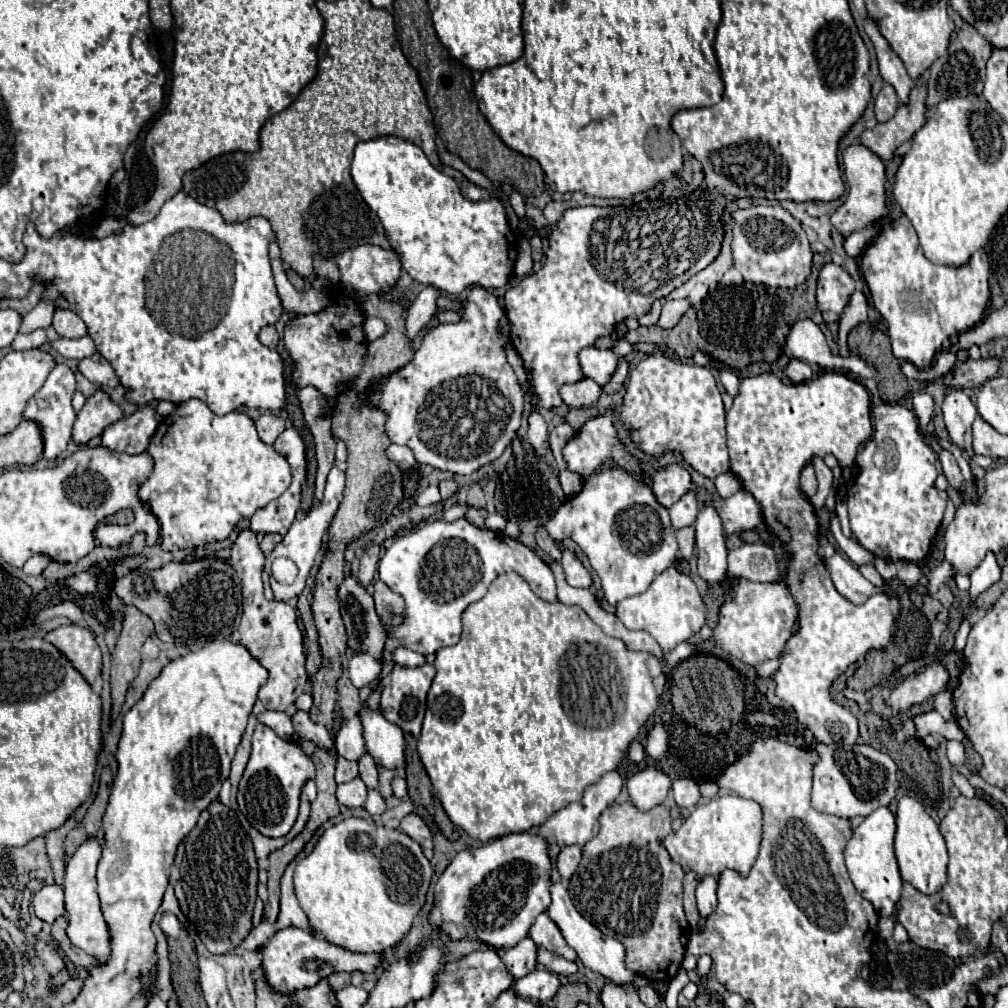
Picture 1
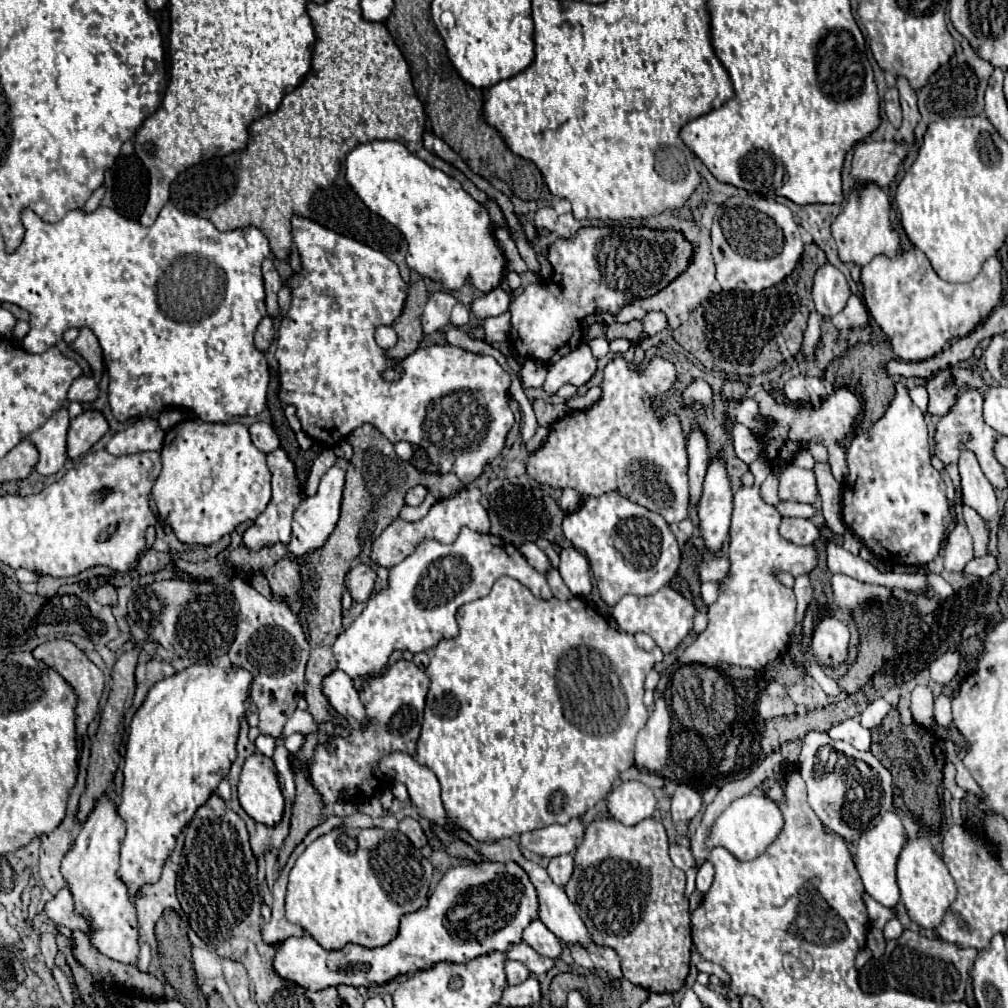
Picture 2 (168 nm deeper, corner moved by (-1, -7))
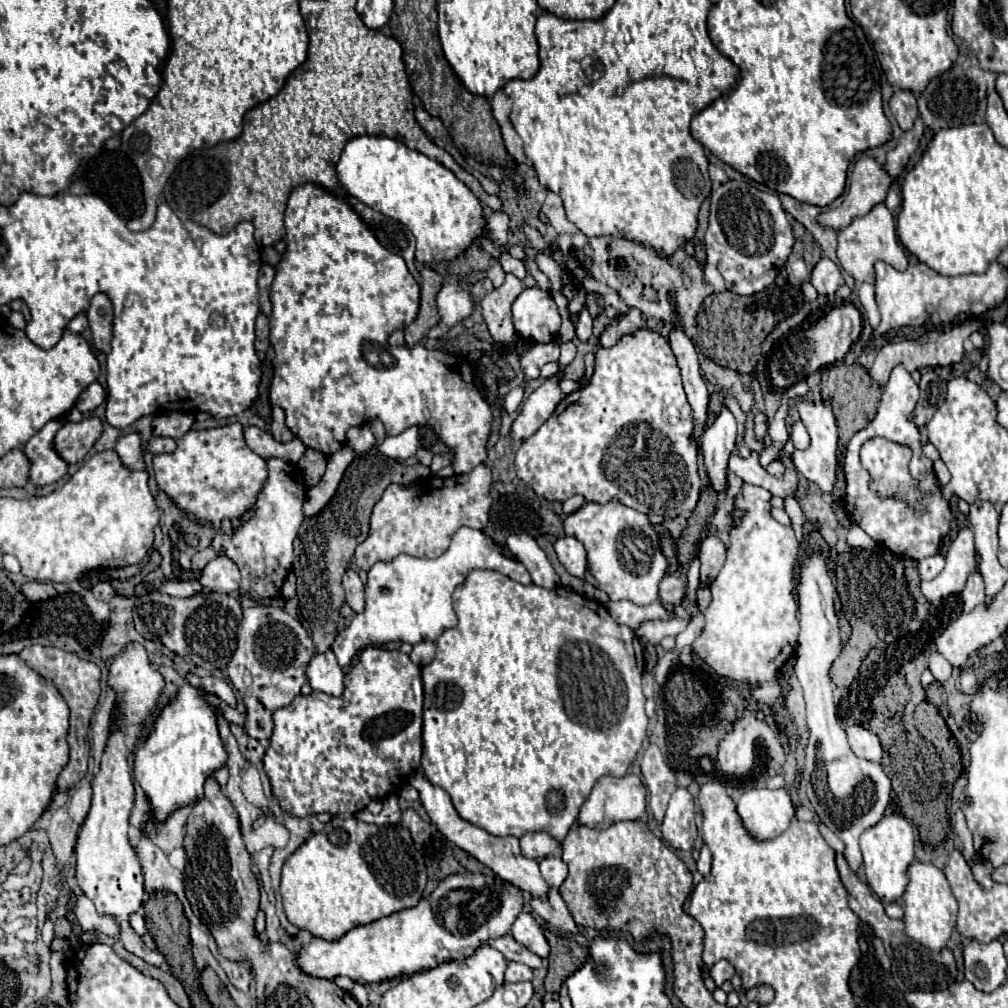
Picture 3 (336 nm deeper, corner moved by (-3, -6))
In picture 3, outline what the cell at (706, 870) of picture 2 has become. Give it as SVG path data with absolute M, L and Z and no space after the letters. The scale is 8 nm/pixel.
M702 846L700 848L700 858L698 858L698 872L702 874L702 876L706 876L708 872L710 872L710 864L712 864L712 854L710 854L710 850L708 850L708 846Z

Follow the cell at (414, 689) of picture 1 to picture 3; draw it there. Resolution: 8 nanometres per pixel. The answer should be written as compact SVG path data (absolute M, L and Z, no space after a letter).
M368 646L358 654L358 662L350 668L350 672L344 676L344 692L342 696L330 696L324 692L312 690L308 696L298 694L288 706L276 710L272 716L274 720L274 730L270 736L270 746L266 748L262 756L262 766L264 772L270 778L272 784L272 794L278 798L278 804L282 810L290 812L292 816L304 818L304 816L314 816L320 812L330 812L332 816L352 816L368 806L370 800L382 800L390 794L396 794L408 778L420 770L420 756L422 756L422 680L420 680L420 666L416 666L408 654L402 654L400 650L384 650L376 646Z

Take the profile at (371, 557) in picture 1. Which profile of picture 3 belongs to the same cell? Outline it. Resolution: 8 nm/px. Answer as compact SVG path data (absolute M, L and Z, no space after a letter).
M346 570L342 584L344 584L344 590L346 590L346 604L354 612L364 610L364 584L362 584L360 576L354 570Z

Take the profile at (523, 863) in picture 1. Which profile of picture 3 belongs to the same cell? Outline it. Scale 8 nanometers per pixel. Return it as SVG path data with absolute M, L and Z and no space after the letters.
M452 874L414 908L358 926L334 942L312 938L312 942L302 946L296 964L316 978L332 980L336 976L348 976L360 984L412 976L442 962L466 958L486 940L510 934L510 926L522 906L522 892L510 882L504 886L500 878L496 880L484 874Z

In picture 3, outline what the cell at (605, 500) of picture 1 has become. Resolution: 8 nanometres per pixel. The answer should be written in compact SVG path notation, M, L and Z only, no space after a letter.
M588 502L566 518L564 530L584 544L588 552L588 572L610 600L630 600L638 606L658 602L658 584L666 574L668 562L660 552L658 534L648 522L648 516L620 502Z

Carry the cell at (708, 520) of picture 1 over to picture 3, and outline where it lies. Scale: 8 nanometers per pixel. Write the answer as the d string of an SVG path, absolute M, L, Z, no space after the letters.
M724 406L718 418L714 420L714 424L706 428L702 442L700 442L706 472L716 492L726 492L728 488L726 464L728 464L728 456L736 448L734 442L736 442L736 420L732 412Z

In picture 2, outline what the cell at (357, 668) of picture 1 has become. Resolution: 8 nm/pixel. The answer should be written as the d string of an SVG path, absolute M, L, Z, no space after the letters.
M462 527L454 543L438 543L436 539L418 543L402 563L390 567L388 587L370 597L362 615L338 635L334 643L338 669L352 679L364 679L382 673L388 657L396 649L422 653L434 649L442 639L454 639L454 635L458 635L456 611L464 603L486 597L494 581L504 575L518 579L540 599L552 597L546 577L526 561L518 547L500 537Z

